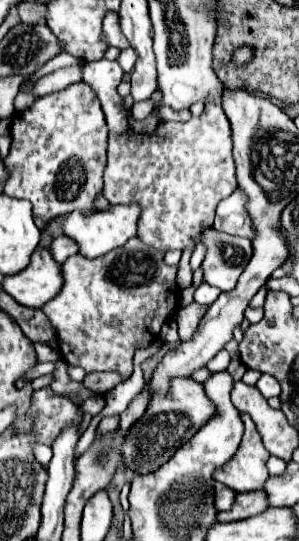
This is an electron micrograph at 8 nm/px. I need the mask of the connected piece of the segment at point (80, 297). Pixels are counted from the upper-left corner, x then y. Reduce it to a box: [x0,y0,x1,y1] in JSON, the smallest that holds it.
[42,237,178,379]

